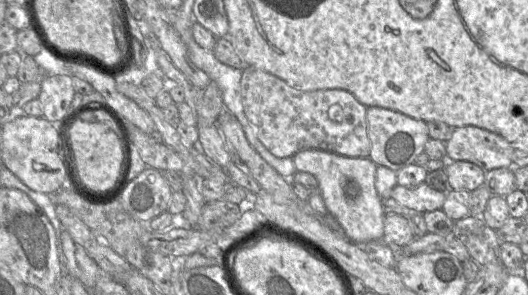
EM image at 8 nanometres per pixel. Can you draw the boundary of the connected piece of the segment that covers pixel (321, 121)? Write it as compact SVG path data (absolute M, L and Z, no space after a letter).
M255 67L242 71L245 115L263 145L276 157L288 158L305 149L320 149L347 157L369 157L367 106L343 89L301 91Z

